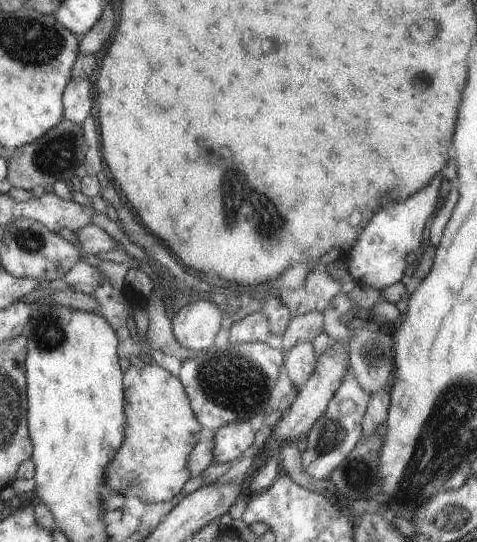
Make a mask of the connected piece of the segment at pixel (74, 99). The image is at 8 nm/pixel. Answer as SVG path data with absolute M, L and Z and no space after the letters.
M71 79L62 95L63 118L70 123L82 125L91 115L94 103L94 88L91 79Z

